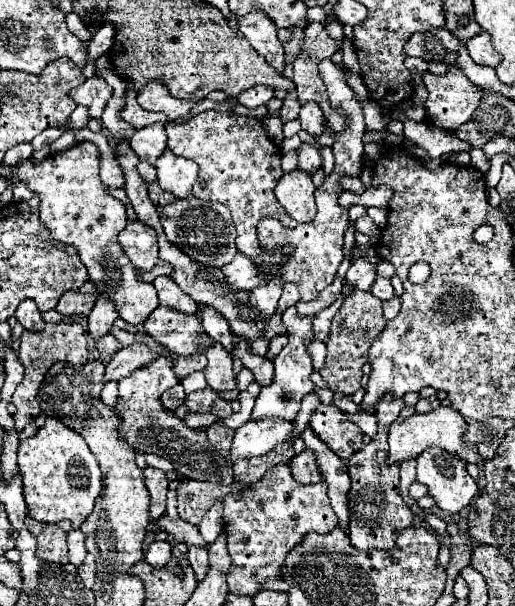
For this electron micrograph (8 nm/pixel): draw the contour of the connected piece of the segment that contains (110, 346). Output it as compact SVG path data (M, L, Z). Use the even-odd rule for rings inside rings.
M111 334L101 336L99 342L97 342L97 350L99 350L101 354L109 354L109 356L113 356L119 348L121 348L121 344L119 344Z

